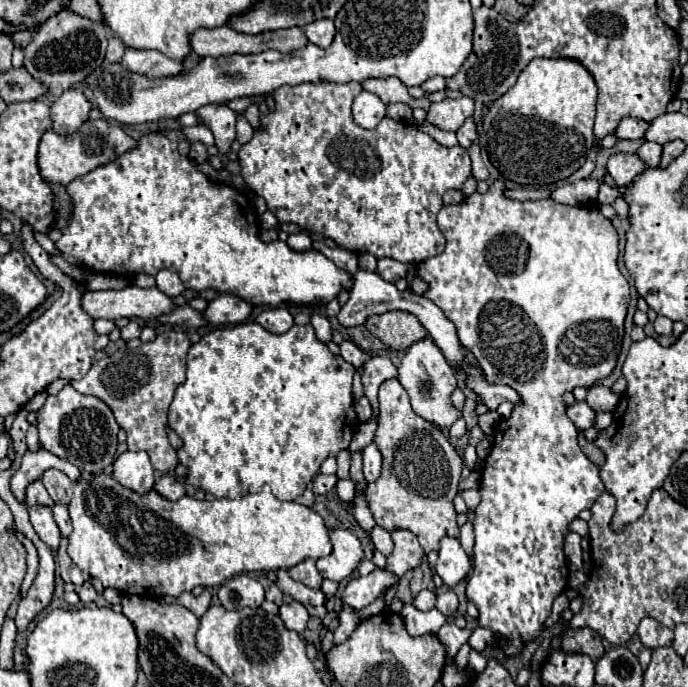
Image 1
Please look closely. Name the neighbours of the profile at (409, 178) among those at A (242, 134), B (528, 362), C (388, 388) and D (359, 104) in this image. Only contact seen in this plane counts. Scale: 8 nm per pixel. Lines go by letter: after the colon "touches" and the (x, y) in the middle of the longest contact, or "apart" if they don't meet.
A: touches (251, 138)
B: touches (443, 237)
C: apart
D: touches (353, 118)

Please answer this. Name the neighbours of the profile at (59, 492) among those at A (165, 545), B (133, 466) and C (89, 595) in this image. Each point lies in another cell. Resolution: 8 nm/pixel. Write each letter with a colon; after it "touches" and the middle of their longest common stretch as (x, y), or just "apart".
A: touches (72, 493)
B: apart
C: apart

